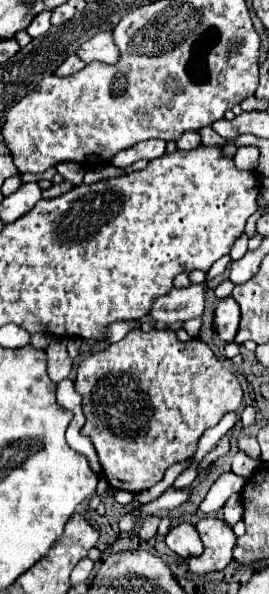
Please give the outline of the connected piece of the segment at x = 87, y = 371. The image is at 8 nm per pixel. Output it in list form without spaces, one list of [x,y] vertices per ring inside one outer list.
[[[132,329],[122,341],[88,355],[78,365],[74,387],[82,397],[86,417],[82,435],[92,439],[108,485],[134,493],[150,489],[164,477],[170,465],[192,457],[202,433],[242,405],[238,379],[216,359],[212,349],[198,337],[182,343],[170,329],[154,329],[150,333]]]

